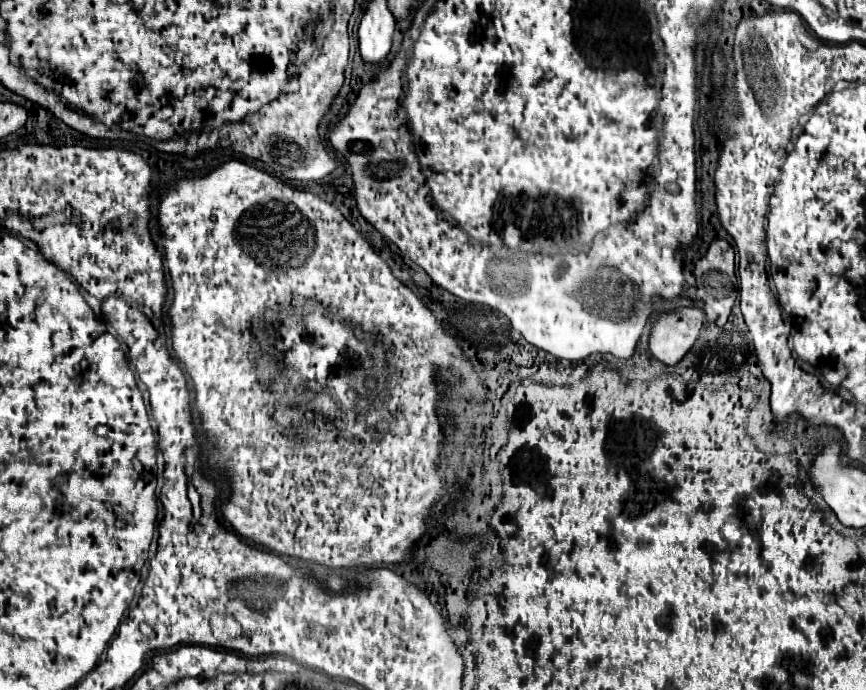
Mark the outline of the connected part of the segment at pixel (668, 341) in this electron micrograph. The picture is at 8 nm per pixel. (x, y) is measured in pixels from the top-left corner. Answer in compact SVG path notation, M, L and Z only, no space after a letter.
M677 309L673 313L665 313L657 319L649 349L655 359L665 365L681 363L687 353L693 349L699 339L701 329L705 327L705 311L703 309Z

